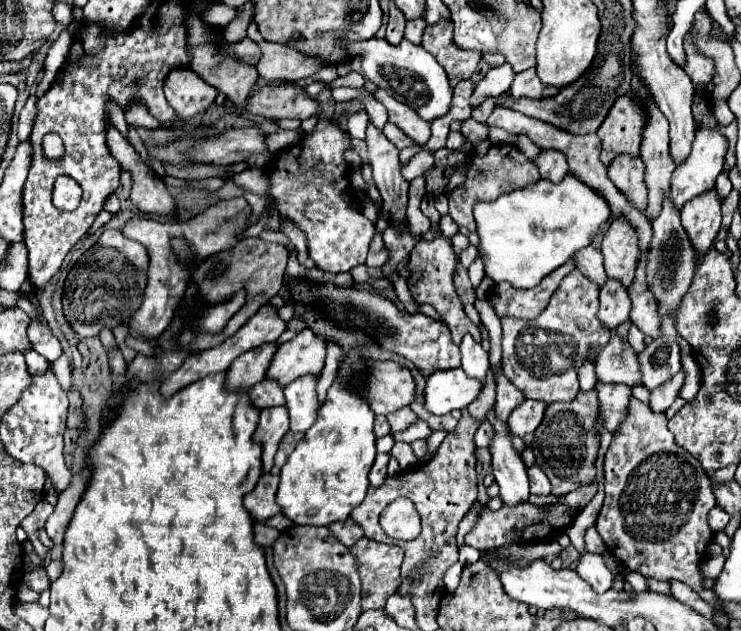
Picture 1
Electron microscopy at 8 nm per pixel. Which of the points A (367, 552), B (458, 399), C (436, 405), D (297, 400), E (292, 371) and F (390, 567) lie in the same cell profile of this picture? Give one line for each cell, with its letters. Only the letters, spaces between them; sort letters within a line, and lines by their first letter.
A F
B C
D
E

